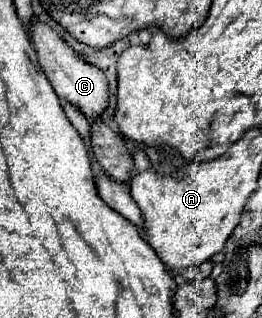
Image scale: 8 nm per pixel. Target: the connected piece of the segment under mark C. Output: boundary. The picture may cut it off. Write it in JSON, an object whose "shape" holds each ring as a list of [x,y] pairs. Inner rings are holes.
{"shape":[[[33,17],[29,23],[29,35],[31,35],[33,47],[39,57],[39,65],[43,69],[45,77],[49,79],[49,83],[53,85],[55,93],[59,95],[59,99],[69,101],[91,123],[95,119],[101,119],[109,105],[109,81],[107,81],[105,73],[99,67],[95,67],[93,63],[85,61],[85,57],[79,51],[75,51],[73,47],[69,47],[53,27],[39,21],[37,17]]]}

